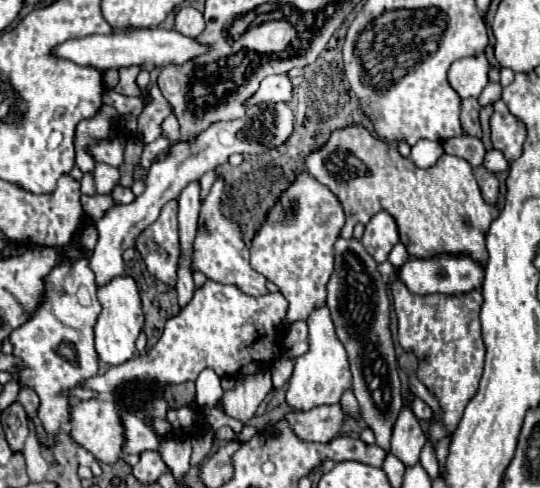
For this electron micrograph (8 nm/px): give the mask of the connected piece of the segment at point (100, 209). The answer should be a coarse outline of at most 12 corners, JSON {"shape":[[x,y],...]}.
{"shape":[[82,195],[90,219],[102,219],[114,201],[110,195]]}

